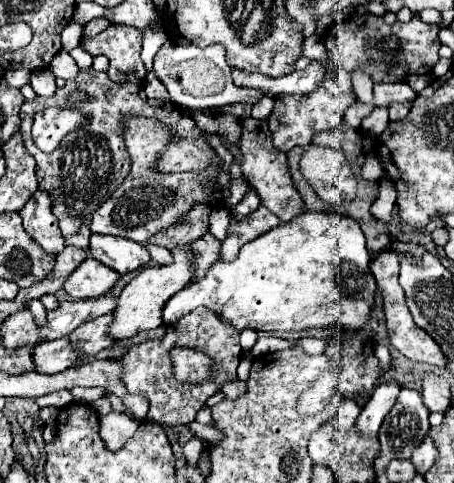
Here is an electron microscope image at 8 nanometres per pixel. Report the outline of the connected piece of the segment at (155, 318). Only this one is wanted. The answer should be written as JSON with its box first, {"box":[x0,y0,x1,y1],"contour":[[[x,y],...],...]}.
{"box":[111,244,195,340],"contour":[[[179,244],[175,248],[171,248],[173,254],[173,264],[169,266],[147,266],[143,268],[121,292],[117,308],[115,308],[115,320],[111,324],[111,336],[115,340],[123,340],[129,338],[133,334],[139,334],[143,330],[151,330],[163,324],[163,306],[167,304],[167,300],[177,294],[179,290],[183,290],[191,280],[193,280],[193,272],[195,272],[195,258],[193,258],[193,250],[191,244]]]}

